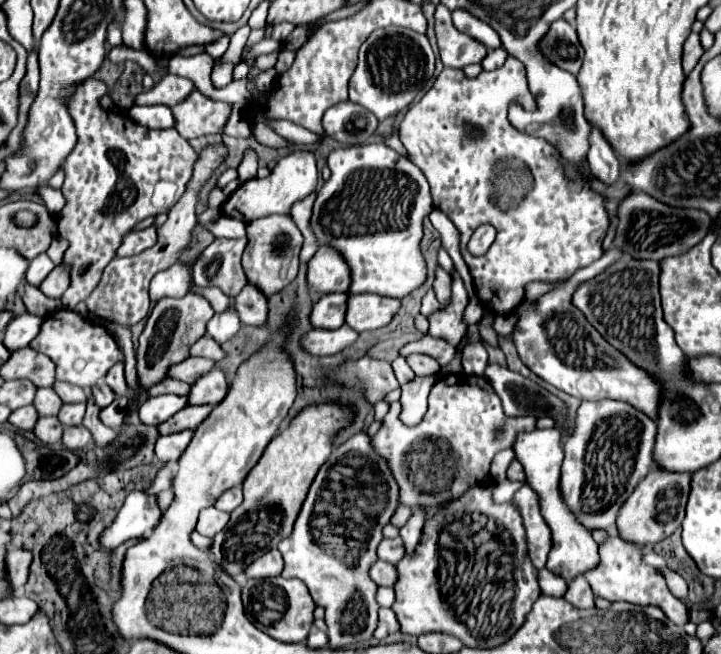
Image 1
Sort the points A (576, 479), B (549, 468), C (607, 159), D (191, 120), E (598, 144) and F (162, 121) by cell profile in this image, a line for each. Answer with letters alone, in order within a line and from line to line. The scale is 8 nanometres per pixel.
A
B
C E
D
F

